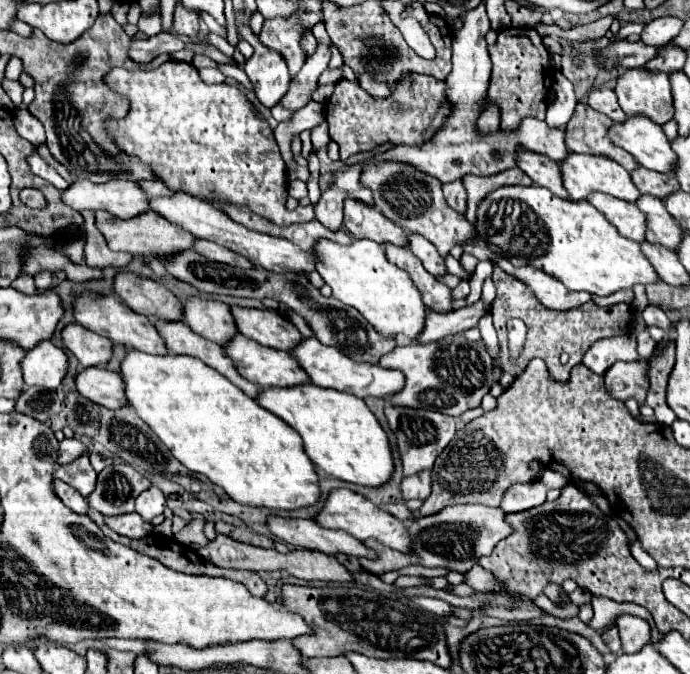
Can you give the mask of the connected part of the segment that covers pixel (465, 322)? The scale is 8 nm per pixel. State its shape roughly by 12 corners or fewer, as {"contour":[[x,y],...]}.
{"contour":[[484,300],[450,314],[428,312],[416,342],[470,330],[488,312]]}

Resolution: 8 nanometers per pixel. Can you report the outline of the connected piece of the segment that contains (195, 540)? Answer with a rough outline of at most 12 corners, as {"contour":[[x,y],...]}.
{"contour":[[196,516],[174,534],[178,542],[192,546],[208,544],[202,526],[206,520]]}

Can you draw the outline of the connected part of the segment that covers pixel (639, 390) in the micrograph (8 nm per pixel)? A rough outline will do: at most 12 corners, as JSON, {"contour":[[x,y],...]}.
{"contour":[[616,362],[606,390],[618,400],[646,400],[646,362]]}

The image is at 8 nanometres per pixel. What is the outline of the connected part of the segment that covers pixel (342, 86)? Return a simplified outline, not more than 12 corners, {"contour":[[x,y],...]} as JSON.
{"contour":[[414,74],[376,100],[340,80],[326,106],[340,160],[420,146],[450,112],[444,82]]}

